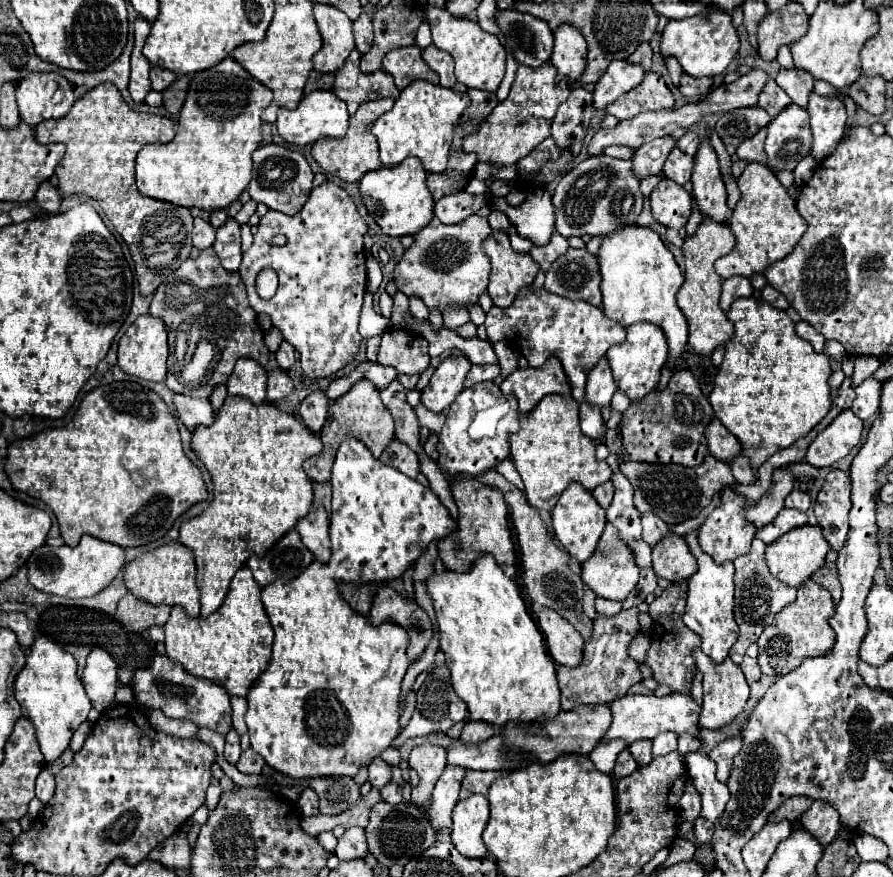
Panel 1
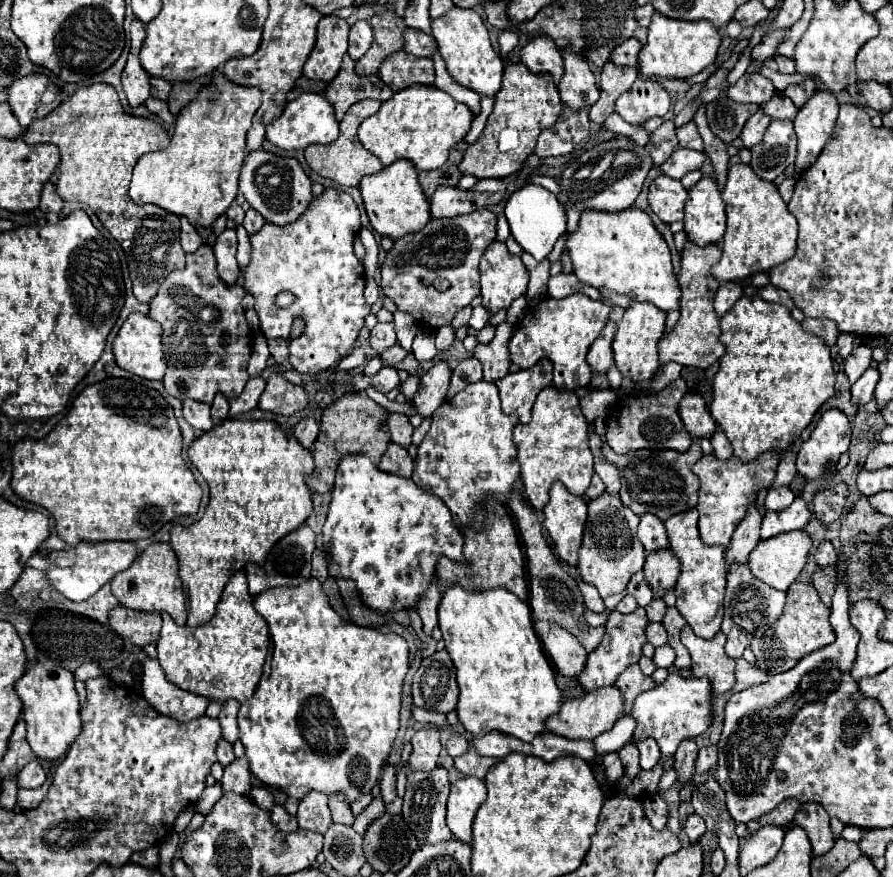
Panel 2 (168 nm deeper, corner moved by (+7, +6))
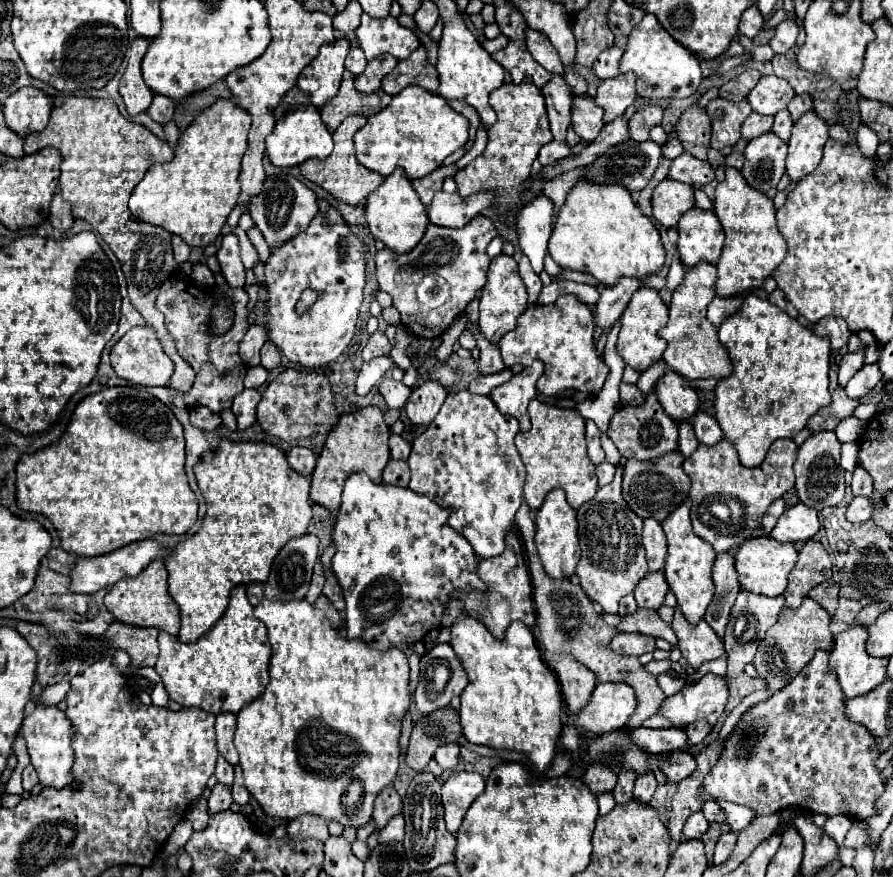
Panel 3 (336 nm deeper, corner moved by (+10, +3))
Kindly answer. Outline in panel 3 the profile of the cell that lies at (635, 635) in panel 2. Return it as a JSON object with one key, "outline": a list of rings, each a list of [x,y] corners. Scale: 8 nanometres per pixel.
{"outline":[[[616,634],[610,642],[610,648],[618,656],[642,656],[646,652],[654,650],[654,638],[644,634]]]}

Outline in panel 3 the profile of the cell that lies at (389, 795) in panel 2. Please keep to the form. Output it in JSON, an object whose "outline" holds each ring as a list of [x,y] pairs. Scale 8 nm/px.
{"outline":[[[386,786],[378,796],[376,796],[376,802],[374,802],[374,814],[372,818],[376,820],[376,828],[384,828],[386,822],[398,814],[402,808],[402,800],[398,796],[398,792],[394,790],[394,786]]]}

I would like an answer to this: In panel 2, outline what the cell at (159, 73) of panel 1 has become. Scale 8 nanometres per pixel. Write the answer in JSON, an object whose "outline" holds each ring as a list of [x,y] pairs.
{"outline":[[[151,77],[151,95],[153,95],[155,99],[167,101],[167,99],[169,99],[169,91],[171,91],[171,83],[169,83],[169,81]]]}

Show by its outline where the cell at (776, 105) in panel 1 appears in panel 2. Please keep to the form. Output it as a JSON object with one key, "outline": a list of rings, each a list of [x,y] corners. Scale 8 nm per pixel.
{"outline":[[[777,93],[769,103],[761,105],[761,109],[771,117],[771,119],[789,119],[793,121],[797,115],[797,107],[791,103],[791,99],[787,99],[787,95]]]}

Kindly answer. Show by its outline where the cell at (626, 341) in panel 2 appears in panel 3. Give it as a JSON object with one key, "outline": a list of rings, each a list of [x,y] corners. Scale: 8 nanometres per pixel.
{"outline":[[[648,286],[638,288],[622,314],[622,330],[616,342],[616,352],[622,356],[626,366],[634,368],[636,372],[644,372],[646,368],[650,368],[654,362],[662,358],[666,342],[658,336],[658,330],[666,322],[668,322],[668,306],[660,300],[658,292]]]}

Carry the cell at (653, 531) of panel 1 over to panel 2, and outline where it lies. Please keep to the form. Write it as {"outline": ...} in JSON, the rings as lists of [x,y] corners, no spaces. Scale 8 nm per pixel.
{"outline":[[[641,515],[641,525],[637,535],[645,547],[645,553],[655,553],[669,547],[665,525],[655,515]]]}

